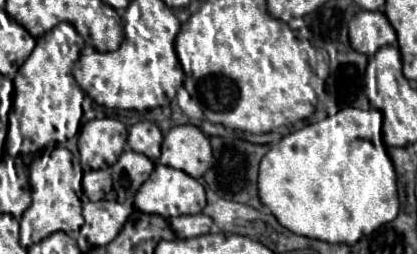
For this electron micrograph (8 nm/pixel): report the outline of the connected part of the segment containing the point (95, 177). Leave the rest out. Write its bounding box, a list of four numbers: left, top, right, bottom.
[83,169,111,201]

